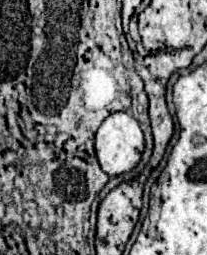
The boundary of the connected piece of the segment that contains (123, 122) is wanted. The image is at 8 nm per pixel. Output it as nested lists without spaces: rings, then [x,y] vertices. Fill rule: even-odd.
[[[127,111],[111,113],[95,135],[97,159],[107,175],[131,171],[141,161],[143,145],[143,131]]]

